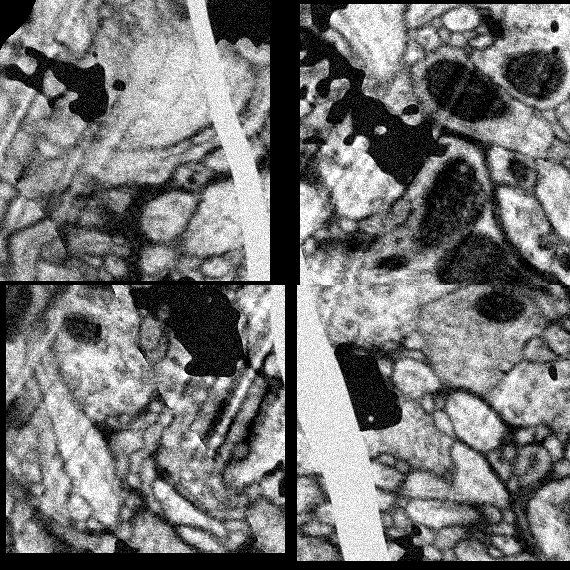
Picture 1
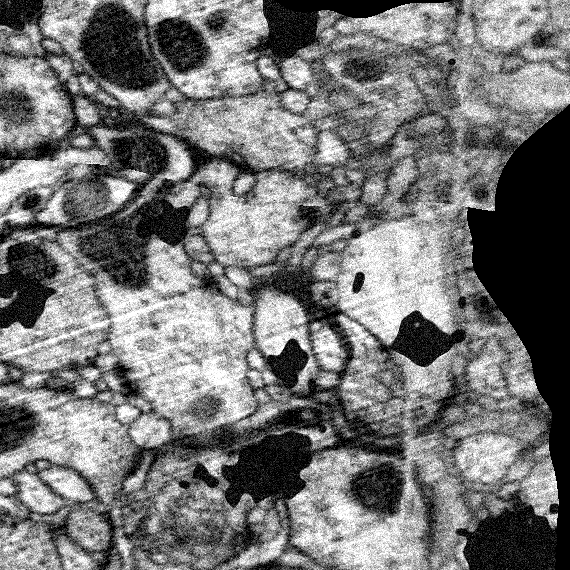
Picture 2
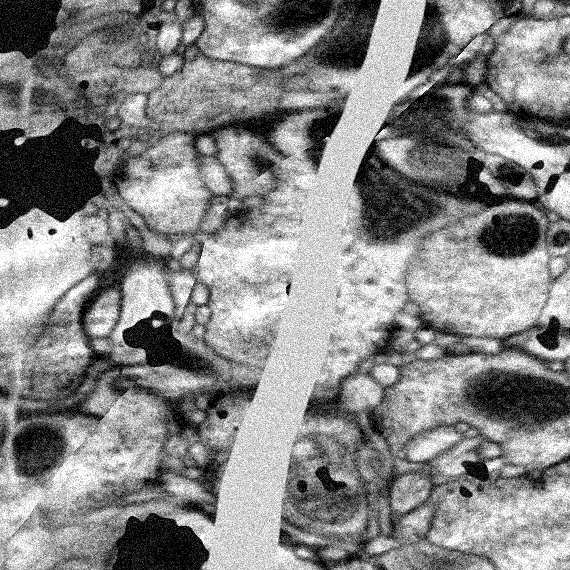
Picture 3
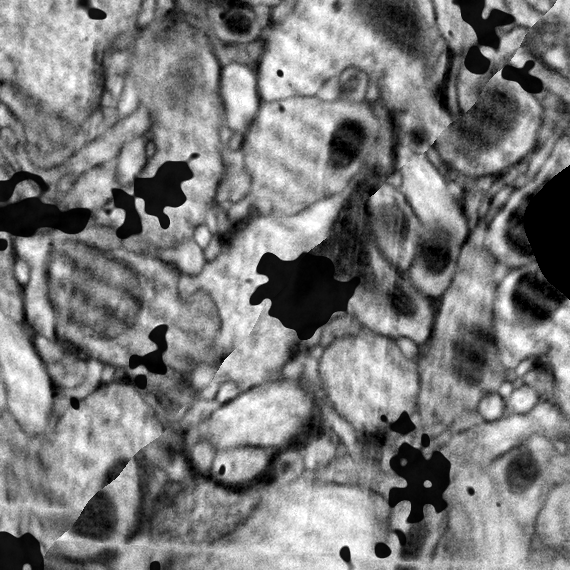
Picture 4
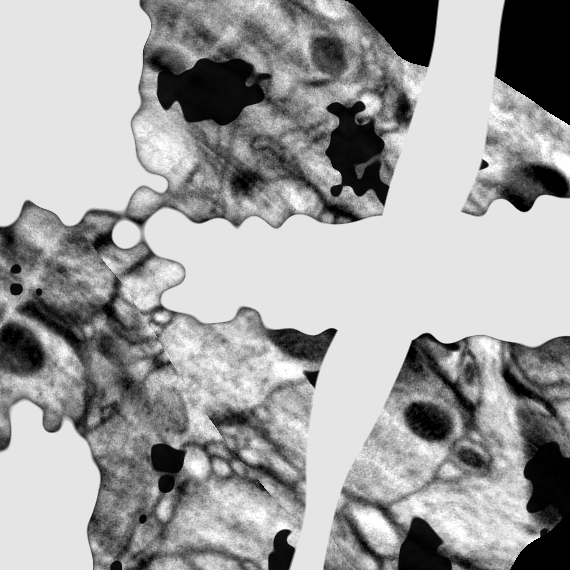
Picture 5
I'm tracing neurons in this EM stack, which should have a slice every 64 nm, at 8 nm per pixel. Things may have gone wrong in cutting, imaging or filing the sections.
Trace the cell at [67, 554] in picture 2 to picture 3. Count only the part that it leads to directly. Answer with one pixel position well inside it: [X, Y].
[415, 527]

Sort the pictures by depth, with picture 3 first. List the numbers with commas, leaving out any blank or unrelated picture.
3, 2, 5, 4, 1

